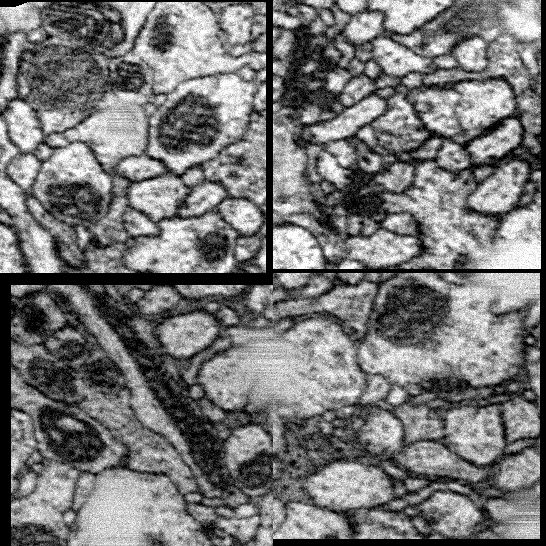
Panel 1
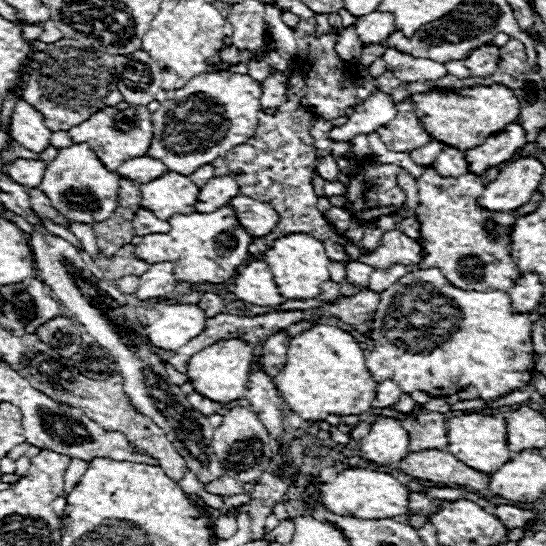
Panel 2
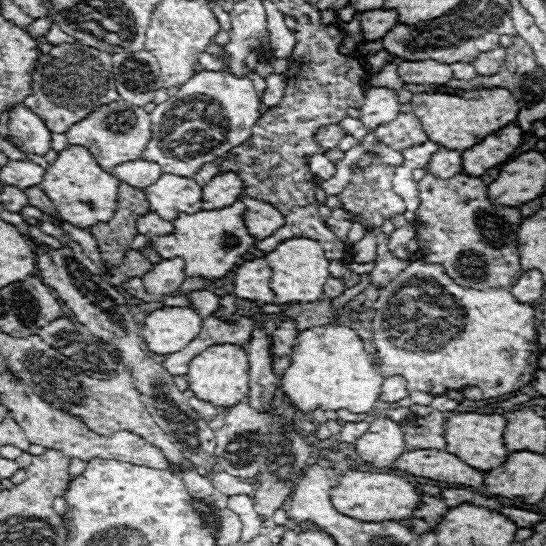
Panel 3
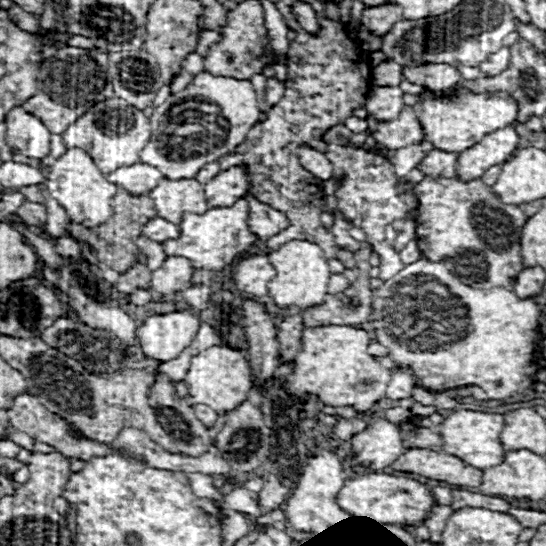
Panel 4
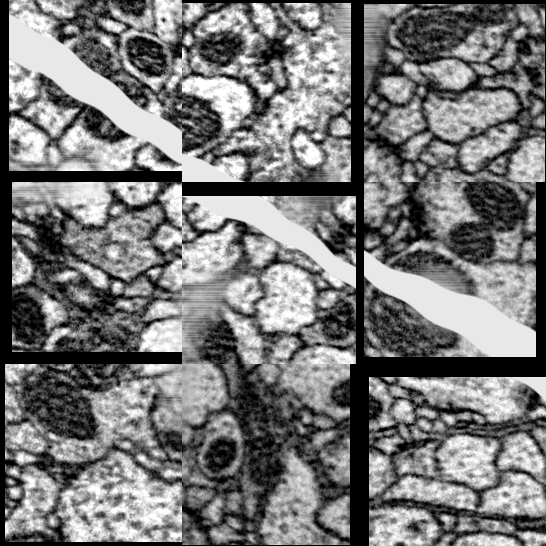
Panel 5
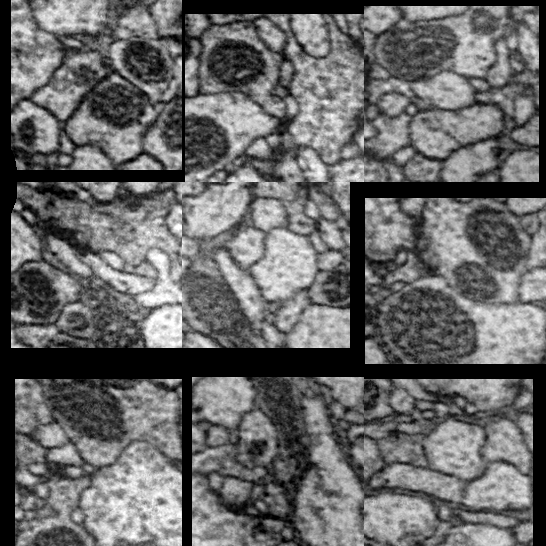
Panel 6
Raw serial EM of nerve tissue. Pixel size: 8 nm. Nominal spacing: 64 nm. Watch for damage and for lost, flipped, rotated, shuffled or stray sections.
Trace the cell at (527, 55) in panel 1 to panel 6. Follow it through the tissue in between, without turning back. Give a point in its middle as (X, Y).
(465, 44)

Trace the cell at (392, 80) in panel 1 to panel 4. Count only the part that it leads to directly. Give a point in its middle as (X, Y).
(390, 73)

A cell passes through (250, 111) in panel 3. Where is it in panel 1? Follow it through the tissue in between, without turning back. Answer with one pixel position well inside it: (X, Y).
(204, 115)

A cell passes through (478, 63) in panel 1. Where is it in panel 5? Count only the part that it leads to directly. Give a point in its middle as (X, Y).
(503, 61)

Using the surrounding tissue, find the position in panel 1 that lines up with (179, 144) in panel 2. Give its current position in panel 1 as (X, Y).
(172, 146)

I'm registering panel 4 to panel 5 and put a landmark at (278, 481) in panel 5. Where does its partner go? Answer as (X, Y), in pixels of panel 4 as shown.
(304, 464)

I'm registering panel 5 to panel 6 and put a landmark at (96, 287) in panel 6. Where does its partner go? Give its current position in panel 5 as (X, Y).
(87, 310)

